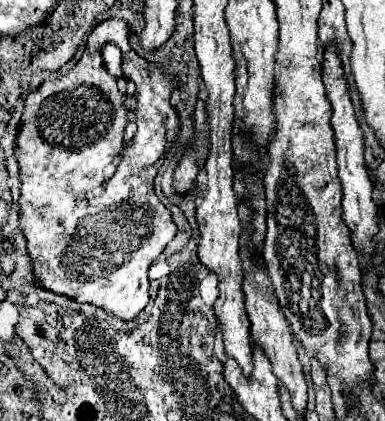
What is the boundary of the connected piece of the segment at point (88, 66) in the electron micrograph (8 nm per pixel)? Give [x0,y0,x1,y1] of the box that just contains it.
[17,25,179,319]

